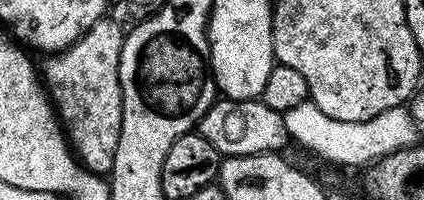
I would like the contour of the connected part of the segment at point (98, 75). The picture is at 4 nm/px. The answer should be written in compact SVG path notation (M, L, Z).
M104 17L88 33L84 33L71 47L51 54L50 59L40 67L40 75L44 80L44 90L54 104L59 123L66 133L66 138L82 166L103 177L109 176L112 161L116 157L116 141L120 141L120 125L122 118L122 90L120 89L120 53L122 52L123 28L118 28Z

